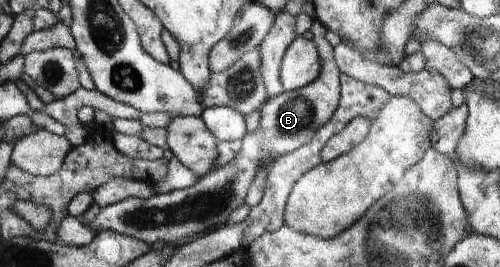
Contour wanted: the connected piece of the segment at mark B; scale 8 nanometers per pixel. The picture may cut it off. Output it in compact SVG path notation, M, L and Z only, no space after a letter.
M314 18L311 30L314 35L312 40L317 43L319 51L323 53L321 75L313 83L307 84L305 88L290 92L283 90L279 95L270 97L260 109L259 130L253 134L247 133L242 137L240 150L227 165L201 176L197 183L194 183L191 187L182 190L171 190L164 194L155 194L149 199L128 197L120 202L105 206L100 209L94 221L86 225L97 232L103 230L113 231L123 236L137 238L138 241L146 242L149 245L157 241L164 241L166 246L178 245L181 239L193 239L193 235L199 235L199 233L205 234L205 231L211 230L211 227L225 226L225 221L229 219L229 215L233 213L233 210L246 201L250 185L257 179L258 173L262 172L263 168L269 167L277 156L283 156L286 153L293 152L294 149L301 148L302 145L309 144L314 139L318 129L329 123L331 116L334 115L341 103L342 73L332 57L331 49L333 47L326 40L327 29L319 19Z

